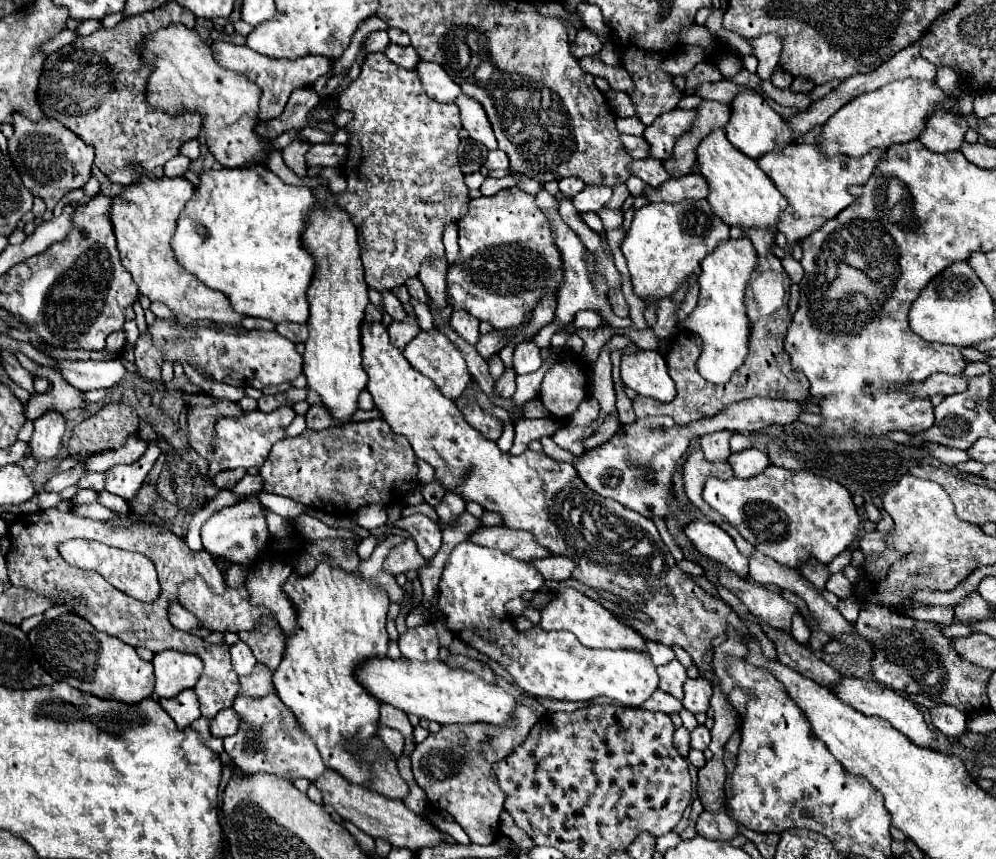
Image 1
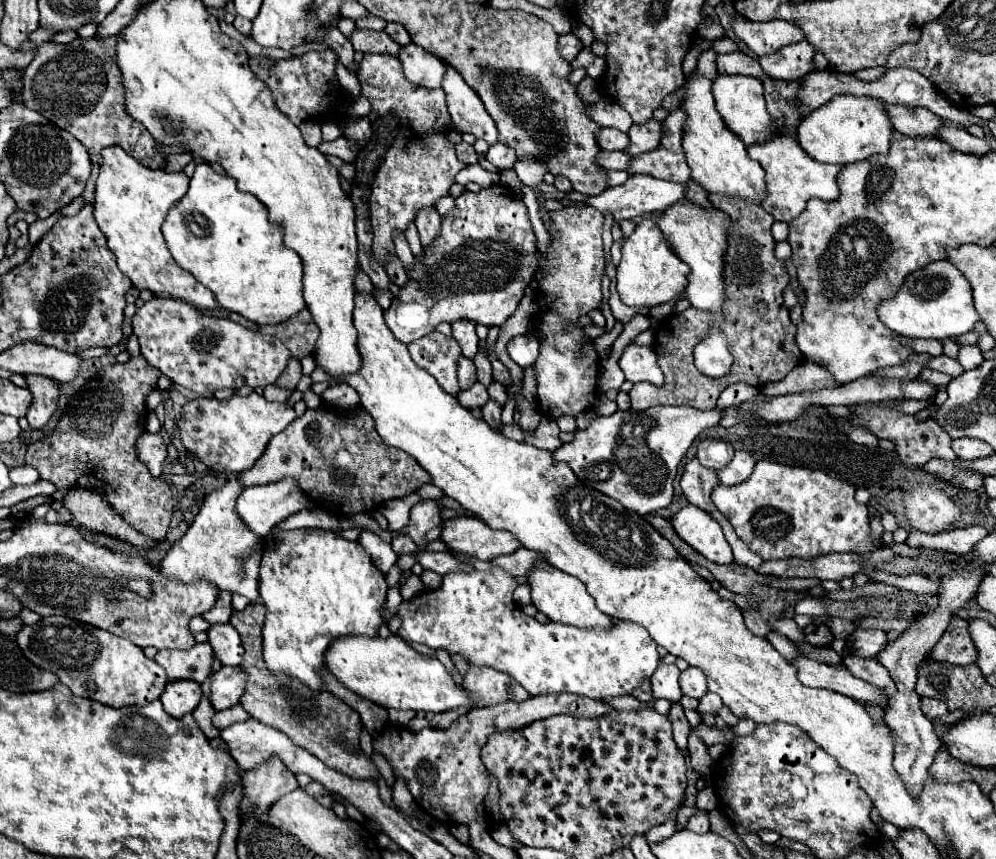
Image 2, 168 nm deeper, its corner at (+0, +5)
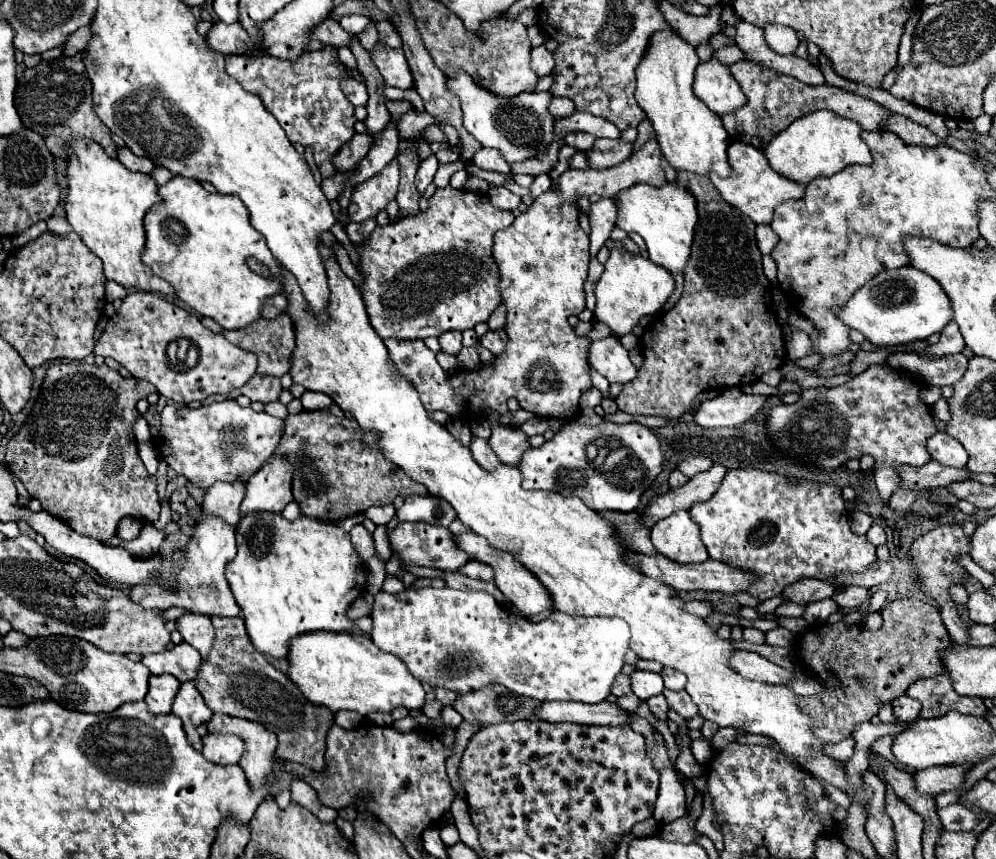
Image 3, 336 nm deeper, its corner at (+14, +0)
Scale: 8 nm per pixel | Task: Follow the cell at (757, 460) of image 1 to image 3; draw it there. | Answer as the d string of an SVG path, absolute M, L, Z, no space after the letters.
M714 464L710 470L696 474L694 478L690 478L684 486L668 490L662 496L656 496L650 506L646 508L646 512L640 516L640 520L646 526L654 526L658 520L678 512L678 510L690 510L692 504L696 502L704 502L708 498L712 498L712 494L718 490L718 486L722 484L724 476L726 476L726 468L720 464Z

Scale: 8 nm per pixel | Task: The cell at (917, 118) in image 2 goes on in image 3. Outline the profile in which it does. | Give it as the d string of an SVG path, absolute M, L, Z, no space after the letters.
M740 60L728 68L730 68L730 74L734 76L734 80L740 84L742 92L746 94L748 102L744 108L722 116L722 122L724 122L732 140L748 142L760 150L764 150L768 146L768 142L776 134L786 130L794 120L802 118L804 114L816 112L820 108L834 110L836 114L840 114L844 118L856 120L862 126L862 130L868 130L868 132L884 130L888 118L892 116L892 112L888 108L880 106L878 102L868 100L868 98L858 96L858 94L852 94L852 92L846 92L846 90L830 86L830 84L810 86L810 84L798 82L792 76L780 76L780 74L776 74L776 72L772 72L760 64L748 62L748 60Z

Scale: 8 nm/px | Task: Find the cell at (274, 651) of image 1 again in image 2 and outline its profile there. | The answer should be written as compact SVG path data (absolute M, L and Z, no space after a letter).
M254 603L242 611L234 611L230 617L230 625L240 633L244 645L244 659L238 667L248 675L240 705L260 723L266 723L286 733L294 745L310 751L328 767L354 779L376 779L378 769L370 759L364 757L358 743L362 727L358 713L328 691L314 693L312 689L306 689L302 681L294 681L294 677L286 677L286 673L270 673L270 669L266 669L266 663L262 659L264 615L264 605Z

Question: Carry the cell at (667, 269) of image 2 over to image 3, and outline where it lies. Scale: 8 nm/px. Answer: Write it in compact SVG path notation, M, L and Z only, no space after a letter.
M616 242L614 248L610 250L608 262L604 264L604 274L596 284L594 318L598 322L608 324L612 328L612 334L620 338L628 334L642 316L656 314L672 296L672 292L674 292L674 278L668 270L656 266L652 260L644 256L636 256L624 250L624 246Z

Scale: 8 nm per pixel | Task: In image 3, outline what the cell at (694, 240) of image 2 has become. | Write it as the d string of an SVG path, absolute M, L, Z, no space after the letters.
M668 182L668 186L662 186L660 190L654 186L632 186L622 190L616 198L620 198L620 218L616 220L616 226L626 232L638 232L646 242L652 262L672 274L684 274L698 224L698 210L692 194L688 194L682 186Z

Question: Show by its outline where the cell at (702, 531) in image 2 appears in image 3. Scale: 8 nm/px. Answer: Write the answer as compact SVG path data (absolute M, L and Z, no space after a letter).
M678 510L652 526L652 544L674 562L706 562L710 556L700 540L700 526L686 510Z

